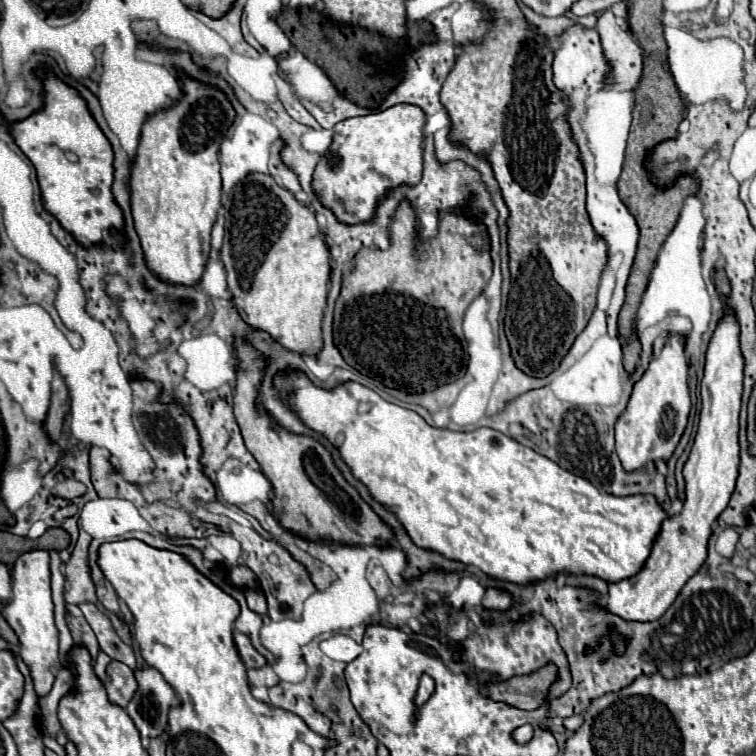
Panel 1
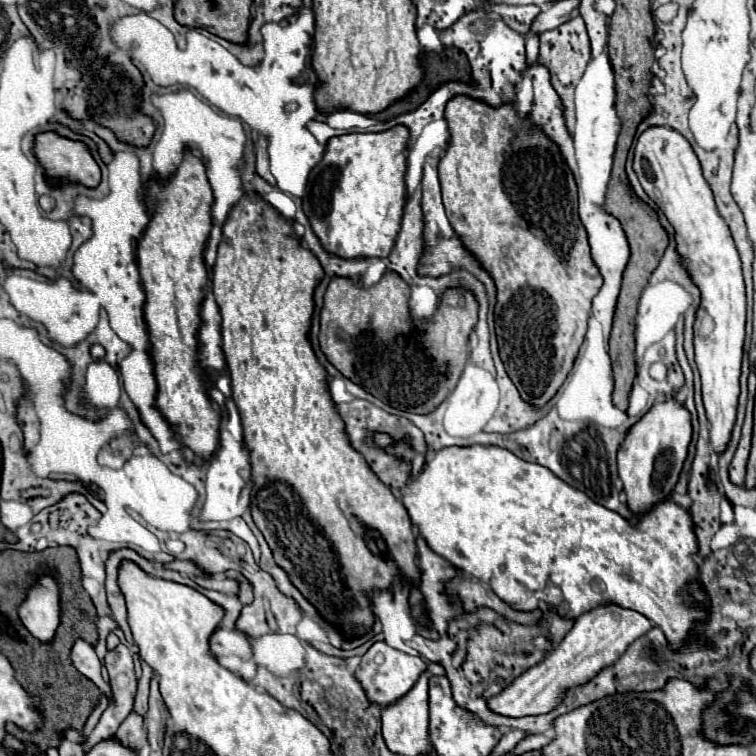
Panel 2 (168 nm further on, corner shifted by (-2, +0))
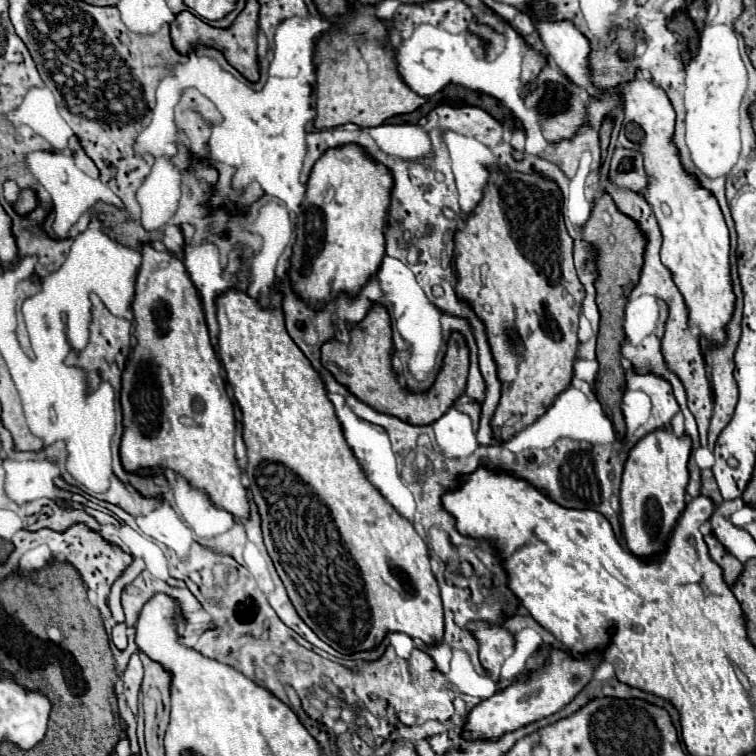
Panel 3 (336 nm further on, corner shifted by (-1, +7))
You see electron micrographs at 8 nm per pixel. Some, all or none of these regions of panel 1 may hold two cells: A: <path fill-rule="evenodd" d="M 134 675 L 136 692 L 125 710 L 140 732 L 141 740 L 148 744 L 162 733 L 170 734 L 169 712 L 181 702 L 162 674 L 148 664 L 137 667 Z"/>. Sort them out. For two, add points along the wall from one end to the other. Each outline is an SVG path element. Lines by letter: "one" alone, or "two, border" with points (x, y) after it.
A: one

